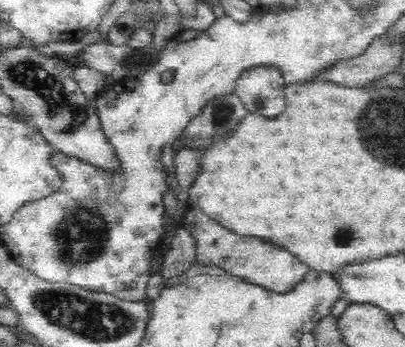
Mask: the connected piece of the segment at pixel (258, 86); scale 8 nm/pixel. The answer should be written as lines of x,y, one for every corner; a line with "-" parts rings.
261,65
245,69
237,79
235,90
248,113
275,118
286,108
285,87
278,68

